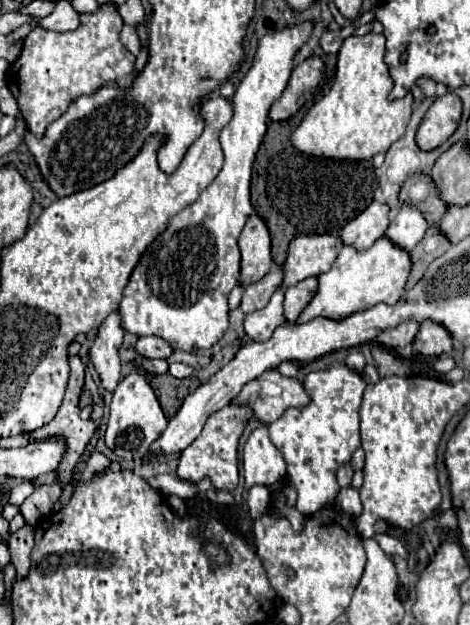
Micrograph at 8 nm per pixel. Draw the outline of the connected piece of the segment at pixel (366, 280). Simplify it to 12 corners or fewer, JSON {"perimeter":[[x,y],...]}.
{"perimeter":[[345,245],[297,323],[343,321],[405,291],[409,255]]}

